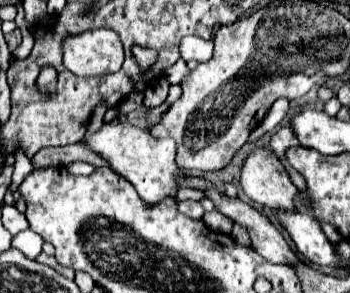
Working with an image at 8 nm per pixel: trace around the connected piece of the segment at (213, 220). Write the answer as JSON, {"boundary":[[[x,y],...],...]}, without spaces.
{"boundary":[[[218,211],[206,213],[206,215],[202,217],[202,221],[204,221],[210,229],[214,229],[214,231],[218,231],[218,233],[230,233],[230,231],[232,231],[232,221],[230,221],[226,215],[218,213]]]}

